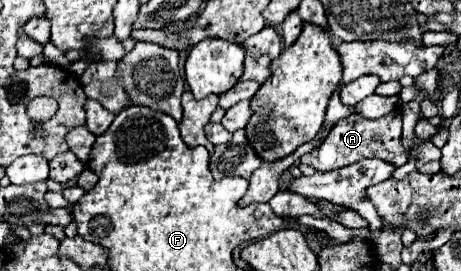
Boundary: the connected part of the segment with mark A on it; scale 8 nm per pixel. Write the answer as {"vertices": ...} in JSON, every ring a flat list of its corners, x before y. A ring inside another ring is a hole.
{"vertices":[[400,108,392,110,390,114,386,114,378,120,370,120,360,114,352,114,352,116,338,120,334,124,332,132,328,134,328,138,318,148,304,154,300,158,300,162,312,166,318,172,332,172,336,168,344,168,344,166,354,164,364,158,380,158,394,166,402,166,408,162,408,154,402,146,402,112,400,112]]}

